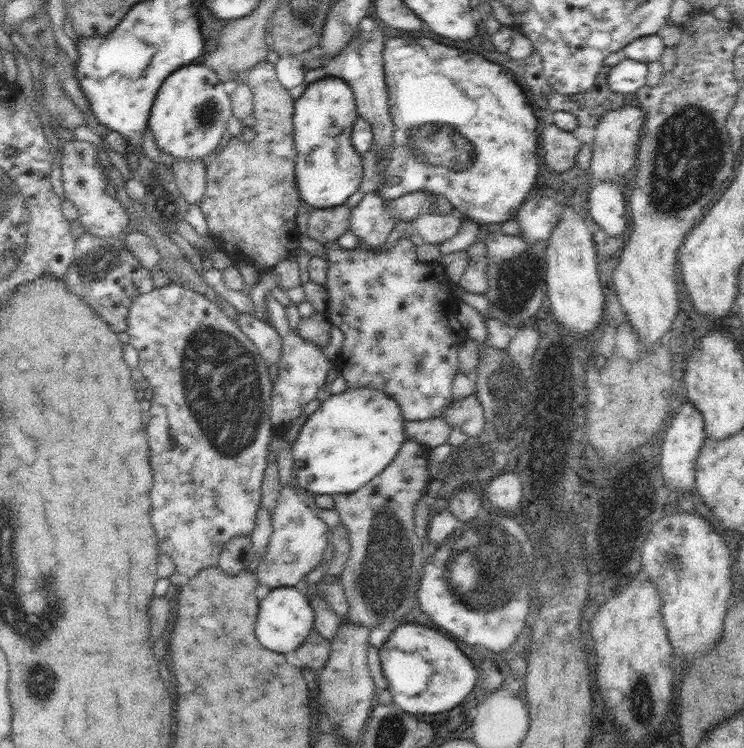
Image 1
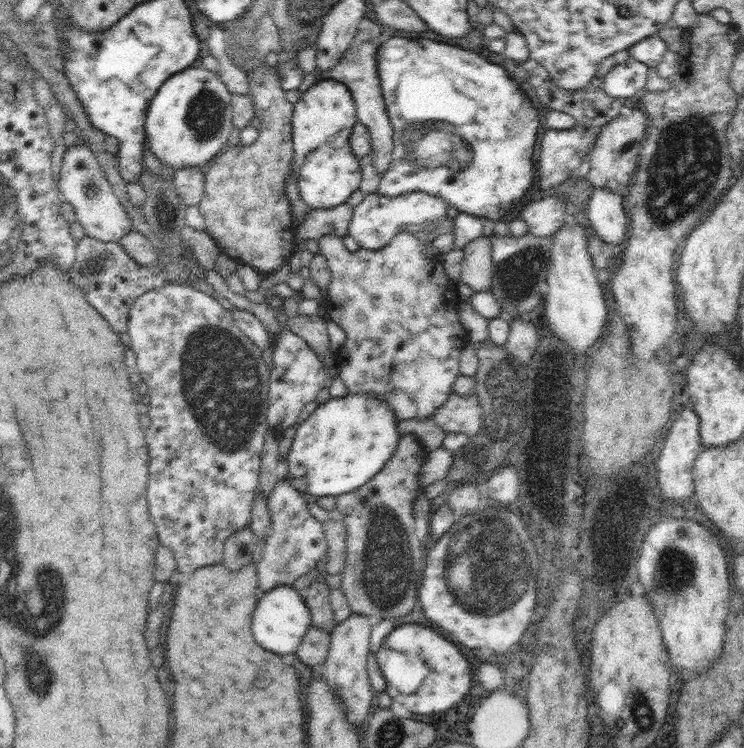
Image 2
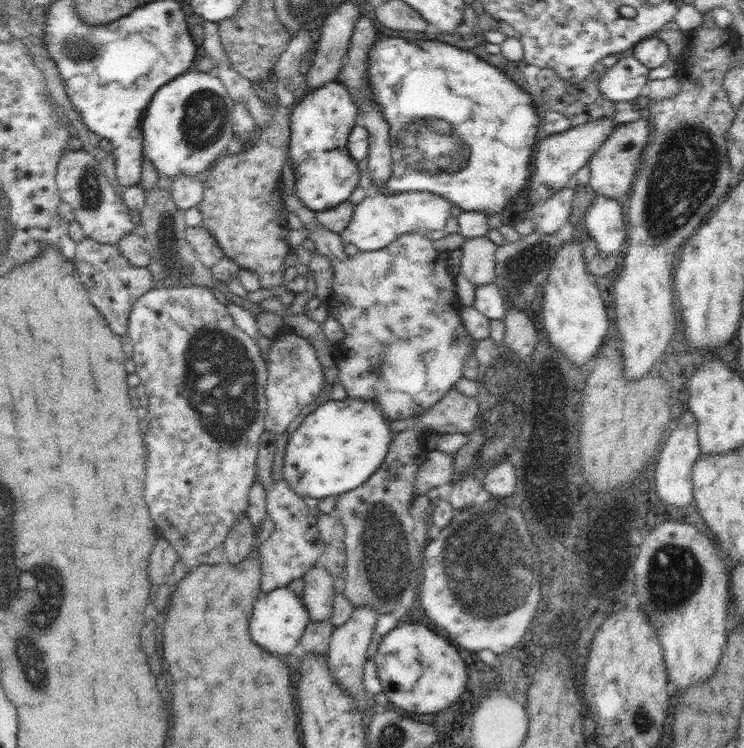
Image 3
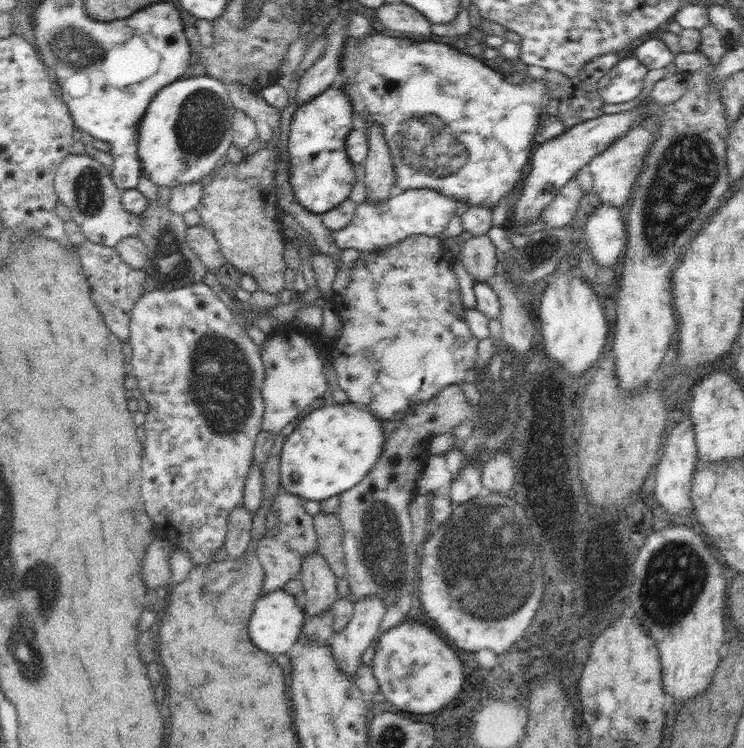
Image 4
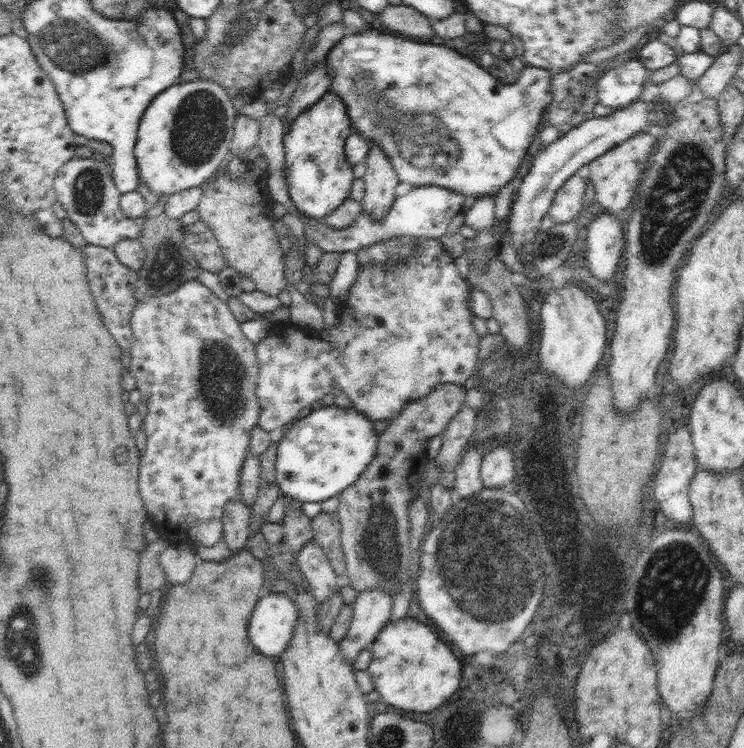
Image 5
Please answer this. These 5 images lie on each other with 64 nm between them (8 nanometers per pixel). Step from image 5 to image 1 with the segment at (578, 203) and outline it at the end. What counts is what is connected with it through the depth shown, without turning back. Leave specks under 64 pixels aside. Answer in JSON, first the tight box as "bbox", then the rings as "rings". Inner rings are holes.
{"bbox":[515,197,562,242],"rings":[[[536,197],[524,201],[515,219],[520,224],[520,236],[526,242],[542,242],[550,238],[552,229],[562,218],[562,206],[552,197]]]}

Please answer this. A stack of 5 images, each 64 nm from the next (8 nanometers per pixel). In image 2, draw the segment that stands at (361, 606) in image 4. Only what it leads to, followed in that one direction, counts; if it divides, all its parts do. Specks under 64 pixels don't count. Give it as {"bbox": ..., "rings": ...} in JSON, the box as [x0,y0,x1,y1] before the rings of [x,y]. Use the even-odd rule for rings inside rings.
{"bbox":[316,613,375,726],"rings":[[[352,613],[346,620],[337,623],[331,632],[331,646],[324,664],[316,668],[322,674],[322,678],[328,682],[328,686],[334,690],[334,694],[342,700],[346,718],[350,724],[360,726],[362,720],[370,712],[370,700],[375,695],[372,693],[372,685],[368,678],[367,658],[370,653],[370,632],[374,621],[362,614]]]}

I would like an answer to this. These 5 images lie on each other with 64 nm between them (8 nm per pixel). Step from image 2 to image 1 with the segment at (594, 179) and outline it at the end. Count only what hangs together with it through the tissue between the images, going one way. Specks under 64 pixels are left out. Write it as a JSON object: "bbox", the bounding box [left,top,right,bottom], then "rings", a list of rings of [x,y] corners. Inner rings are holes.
{"bbox":[588,106,645,183],"rings":[[[622,106],[616,110],[610,109],[602,115],[600,123],[595,126],[594,140],[590,143],[592,157],[588,172],[592,174],[595,183],[600,181],[622,183],[624,175],[636,167],[637,151],[644,121],[645,113],[641,108],[634,108],[634,106]]]}

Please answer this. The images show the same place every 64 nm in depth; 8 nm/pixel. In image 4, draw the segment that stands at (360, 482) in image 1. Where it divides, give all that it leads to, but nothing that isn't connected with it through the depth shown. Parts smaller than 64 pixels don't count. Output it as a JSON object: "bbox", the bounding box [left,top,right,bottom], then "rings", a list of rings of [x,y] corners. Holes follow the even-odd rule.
{"bbox":[280,400,384,502],"rings":[[[348,400],[312,408],[284,442],[280,484],[288,493],[306,502],[323,502],[358,485],[382,456],[384,442],[382,422],[367,407]]]}

